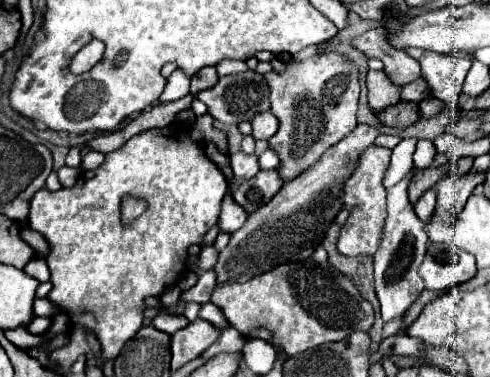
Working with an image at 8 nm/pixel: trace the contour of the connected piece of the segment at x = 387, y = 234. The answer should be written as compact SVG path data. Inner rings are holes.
M411 172L393 188L387 190L387 218L381 232L381 242L375 252L375 290L381 304L381 316L385 322L403 316L405 310L415 302L419 292L425 288L417 274L417 268L427 250L427 236L423 222L417 218L413 204L407 198L407 184L411 180Z

